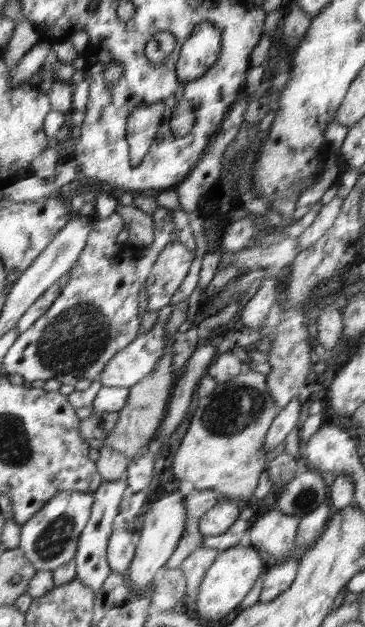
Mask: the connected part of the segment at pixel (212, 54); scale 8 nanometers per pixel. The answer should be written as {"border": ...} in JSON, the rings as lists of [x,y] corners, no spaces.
{"border":[[[200,23],[183,44],[178,64],[176,64],[178,79],[190,82],[200,78],[217,63],[222,48],[220,30],[212,23]]]}

